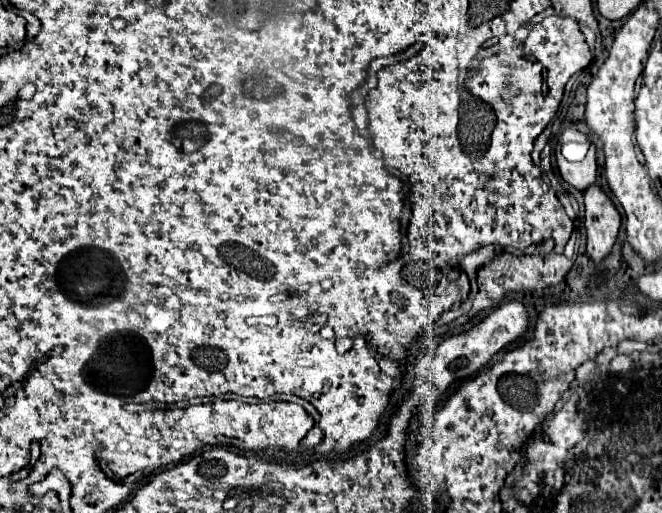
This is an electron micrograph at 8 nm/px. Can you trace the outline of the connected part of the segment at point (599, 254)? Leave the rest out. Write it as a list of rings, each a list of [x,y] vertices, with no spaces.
[[[591,186],[585,192],[585,230],[587,256],[599,264],[613,248],[621,226],[621,216],[611,198],[599,188]]]

